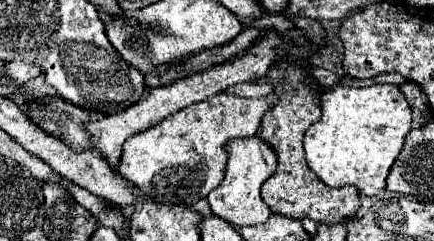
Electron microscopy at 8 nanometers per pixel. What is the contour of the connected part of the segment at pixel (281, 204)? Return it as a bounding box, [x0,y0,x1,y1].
[260,61,360,223]

